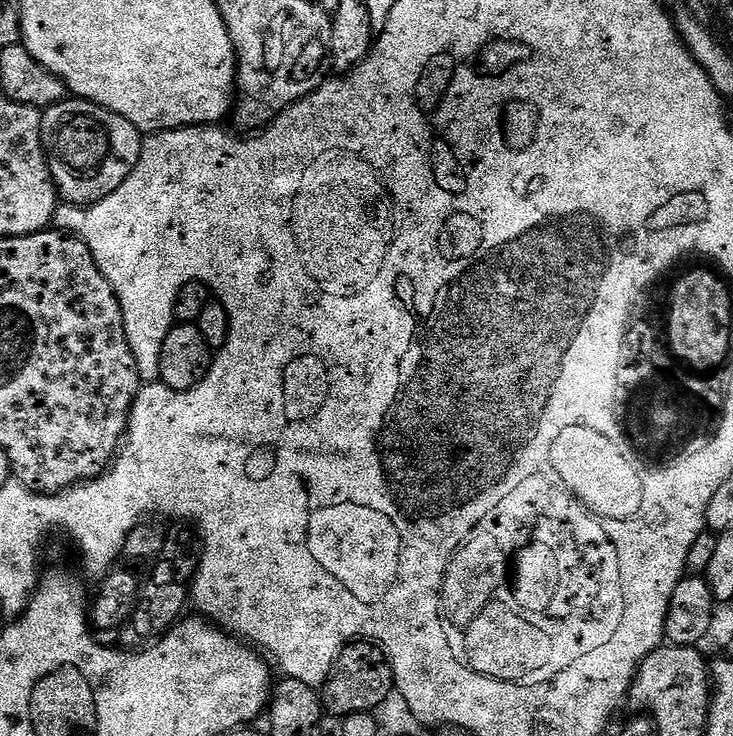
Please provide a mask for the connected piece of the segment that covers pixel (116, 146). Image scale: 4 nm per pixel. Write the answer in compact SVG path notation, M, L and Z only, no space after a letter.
M65 98L43 109L40 137L59 199L77 206L96 204L118 190L134 170L144 145L140 129L126 118L79 98Z

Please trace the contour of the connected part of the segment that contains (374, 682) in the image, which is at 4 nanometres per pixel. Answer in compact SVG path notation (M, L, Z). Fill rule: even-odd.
M353 641L340 652L320 693L325 713L343 718L350 714L375 711L394 691L393 670L383 651L369 641Z

